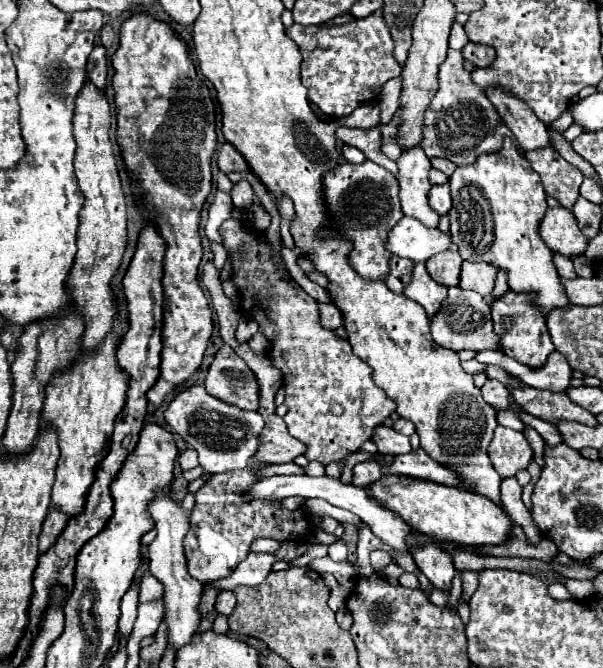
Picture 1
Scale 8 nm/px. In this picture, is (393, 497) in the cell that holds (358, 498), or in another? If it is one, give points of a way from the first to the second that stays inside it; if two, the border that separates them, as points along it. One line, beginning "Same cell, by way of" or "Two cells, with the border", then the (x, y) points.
Two cells, with the border (365, 488), (385, 508), (396, 512), (396, 515), (399, 515), (400, 519), (403, 519), (404, 523), (410, 526), (411, 532)

